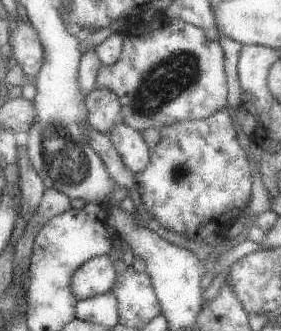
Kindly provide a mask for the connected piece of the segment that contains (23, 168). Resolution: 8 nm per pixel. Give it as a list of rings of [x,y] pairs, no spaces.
[[[24,145],[16,146],[16,155],[18,167],[16,185],[20,196],[20,214],[18,216],[27,221],[36,212],[44,187],[39,176],[32,170]]]

